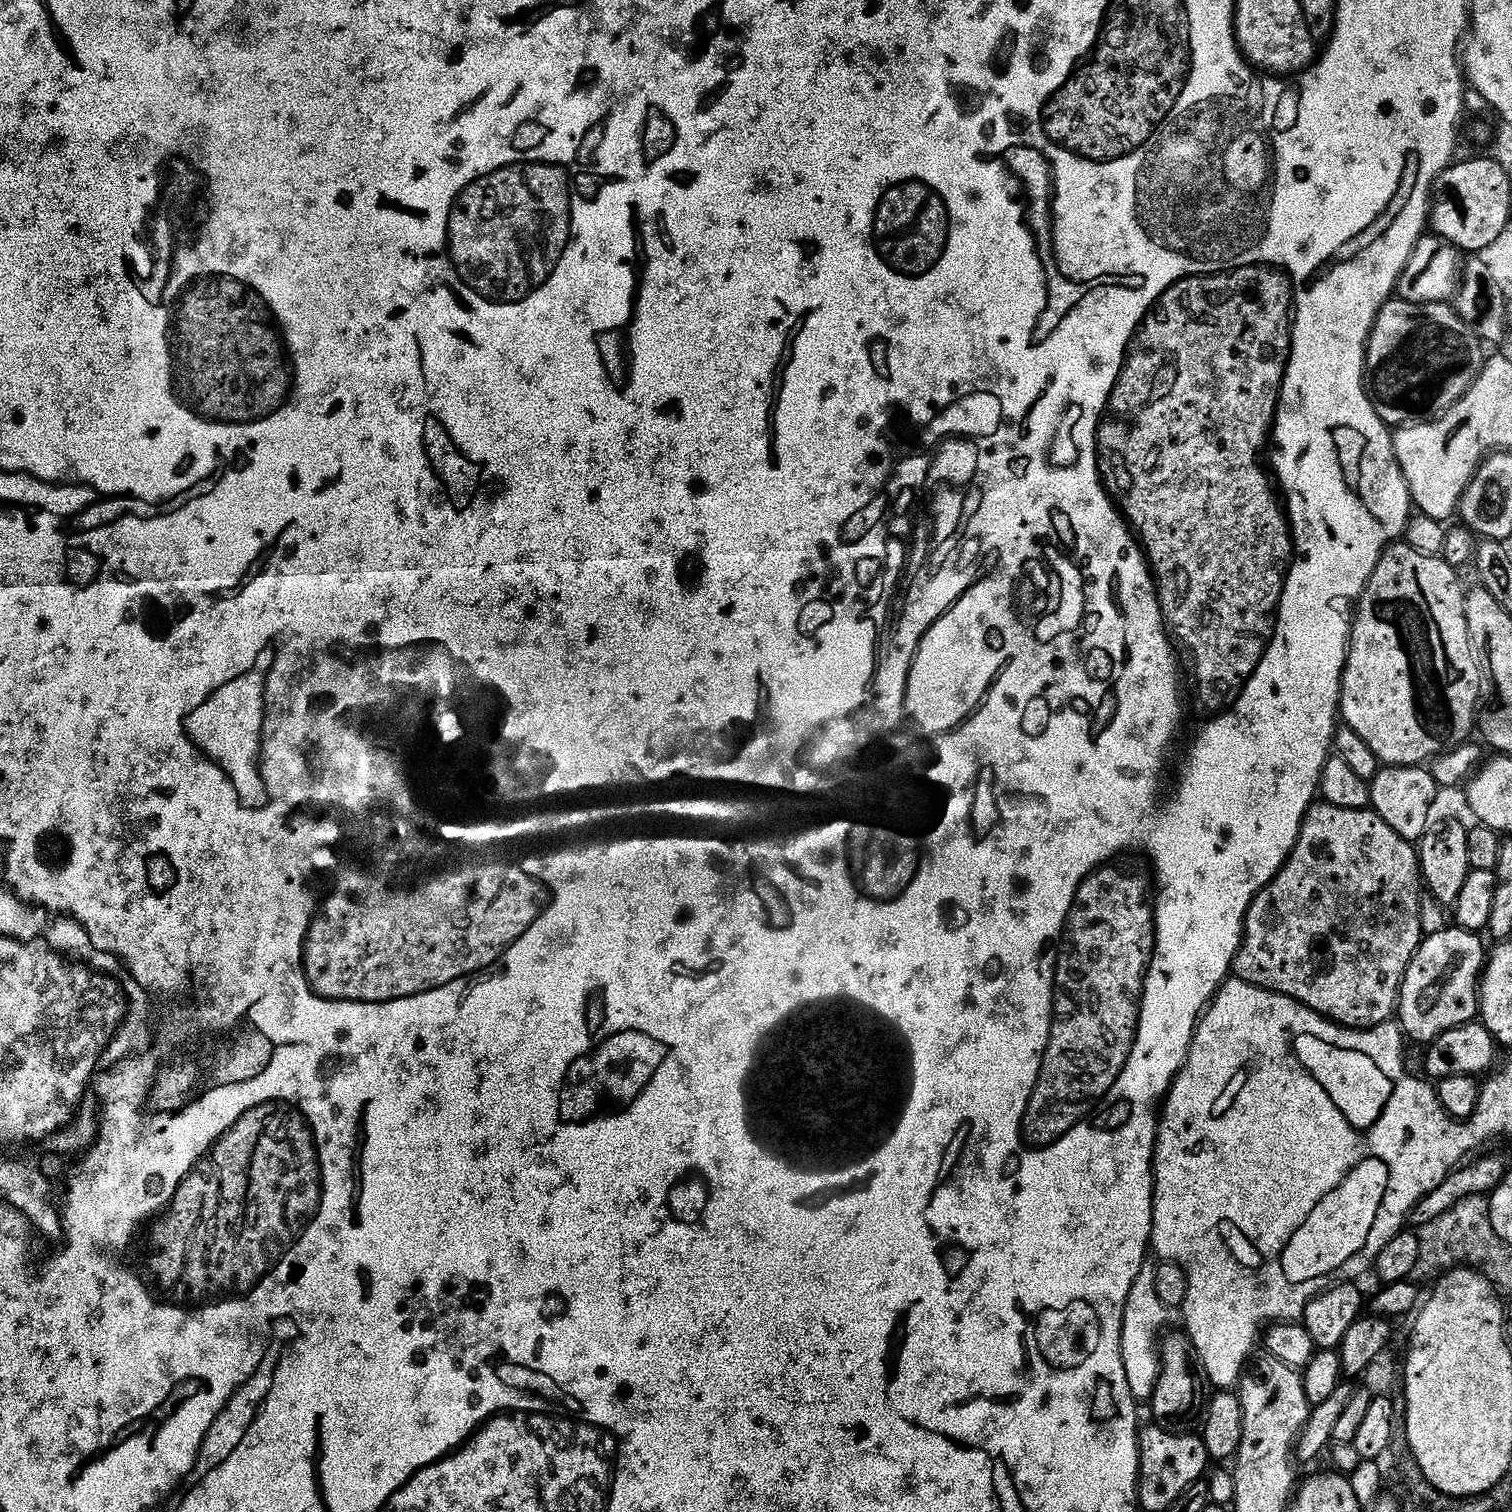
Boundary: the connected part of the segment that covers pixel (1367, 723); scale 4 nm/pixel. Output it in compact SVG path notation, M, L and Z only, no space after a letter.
M1392 542L1378 558L1354 605L1348 653L1340 675L1338 716L1385 765L1423 765L1473 735L1480 671L1466 626L1466 588L1456 576L1457 569L1451 568L1443 556L1427 556L1406 542Z

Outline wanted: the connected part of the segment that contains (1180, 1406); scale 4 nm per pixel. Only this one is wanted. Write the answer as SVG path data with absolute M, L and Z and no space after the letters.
M1177 1330L1165 1331L1158 1341L1160 1349L1160 1373L1154 1382L1151 1419L1159 1428L1167 1428L1174 1434L1195 1433L1201 1427L1204 1409L1206 1407L1206 1377L1198 1367L1194 1355L1192 1341L1187 1333Z

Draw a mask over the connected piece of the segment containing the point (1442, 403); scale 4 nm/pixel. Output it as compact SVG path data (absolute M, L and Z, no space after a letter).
M1390 298L1378 310L1378 314L1372 323L1372 329L1368 335L1368 341L1364 347L1364 383L1366 391L1372 401L1374 410L1379 414L1381 420L1389 426L1399 426L1401 424L1418 424L1421 420L1435 420L1436 417L1443 414L1450 406L1454 406L1454 402L1458 402L1458 398L1462 398L1462 394L1466 394L1466 390L1476 380L1476 376L1480 372L1486 359L1486 352L1483 352L1482 341L1464 321L1455 307L1451 303L1441 302L1438 304L1415 304L1414 302L1406 302L1399 298Z

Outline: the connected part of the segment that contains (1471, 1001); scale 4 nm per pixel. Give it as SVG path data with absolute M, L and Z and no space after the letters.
M1445 926L1421 939L1406 966L1400 993L1396 996L1394 1016L1409 1041L1433 1040L1442 1030L1450 1030L1477 1015L1478 985L1486 959L1486 944L1484 948L1480 938L1465 928Z

